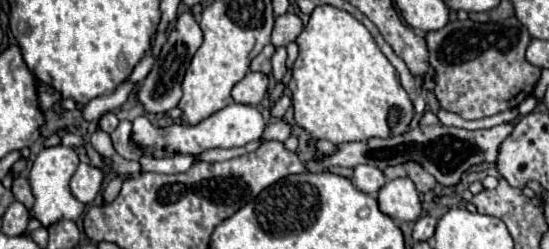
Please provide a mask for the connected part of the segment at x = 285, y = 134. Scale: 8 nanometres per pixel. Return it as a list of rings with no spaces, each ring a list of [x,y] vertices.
[[[278,121],[278,123],[274,123],[274,125],[268,125],[268,127],[264,129],[264,135],[262,135],[262,139],[264,139],[264,141],[268,141],[268,139],[286,141],[290,135],[292,135],[292,127],[290,127],[288,123],[284,123],[284,121]]]

